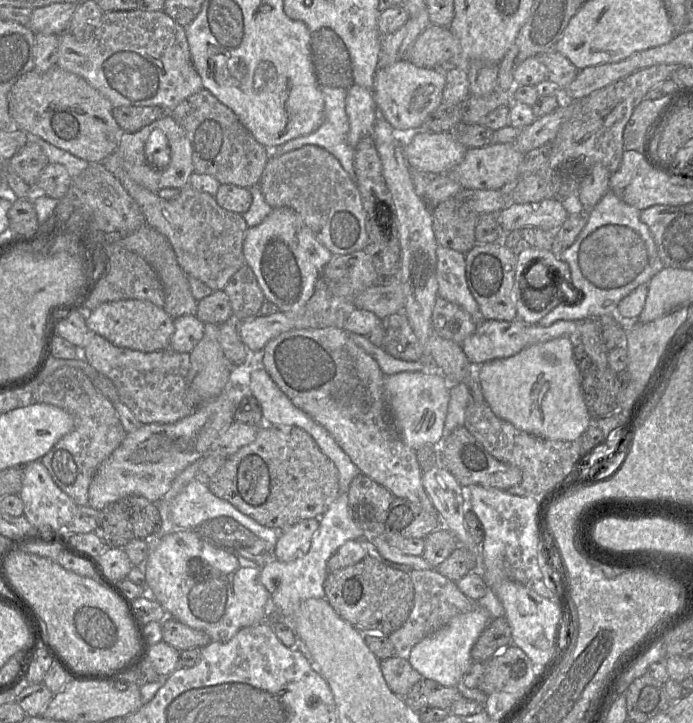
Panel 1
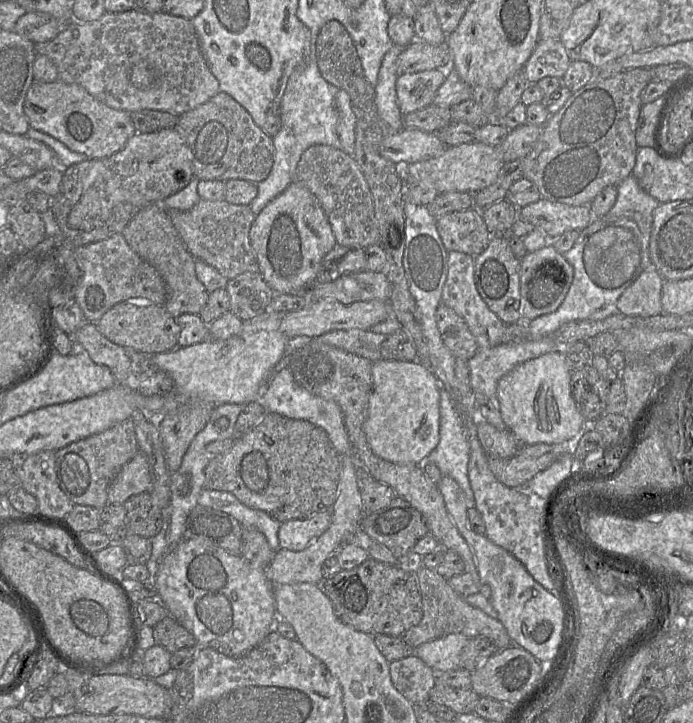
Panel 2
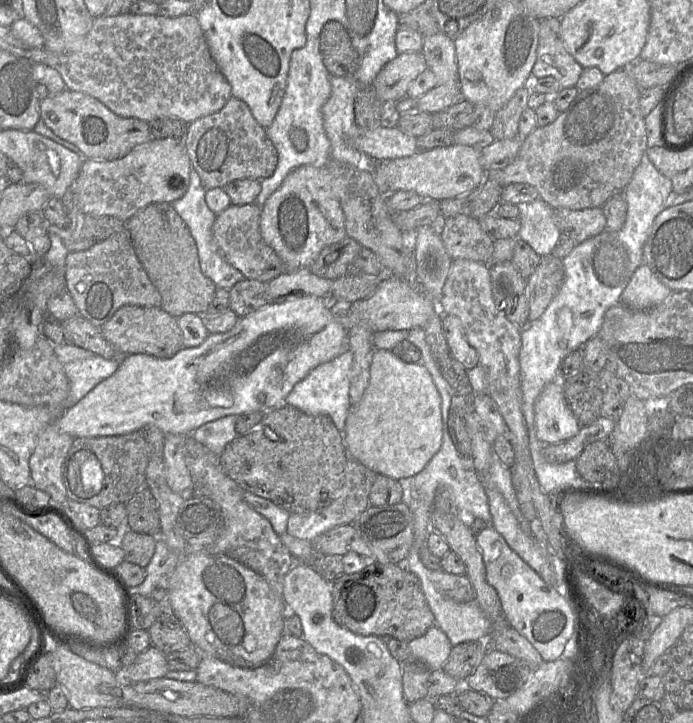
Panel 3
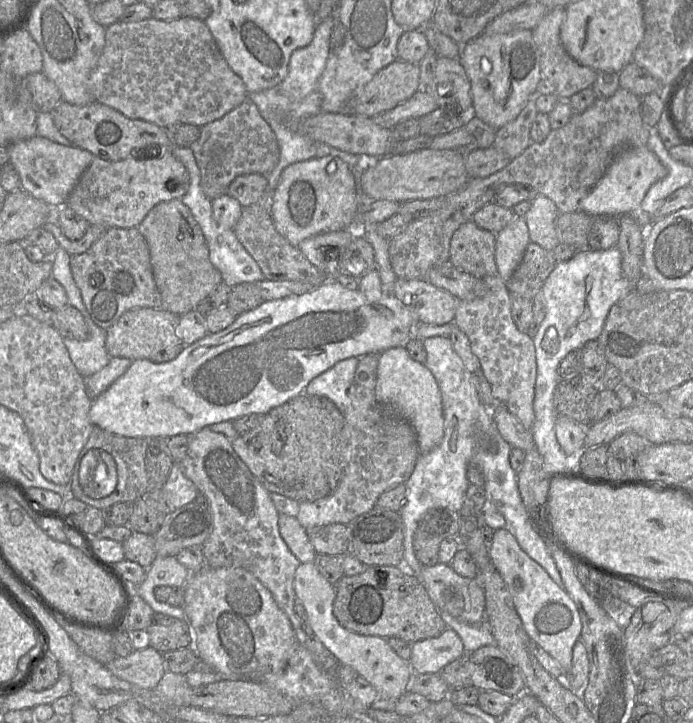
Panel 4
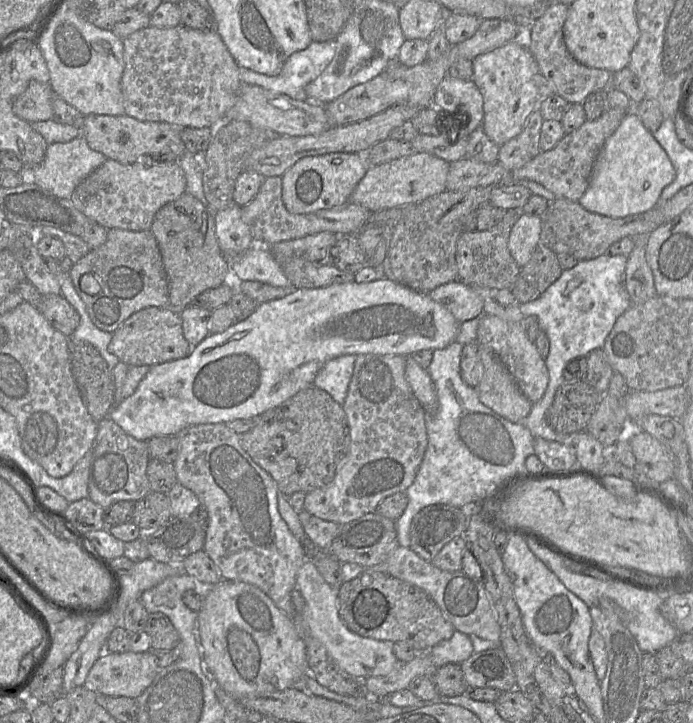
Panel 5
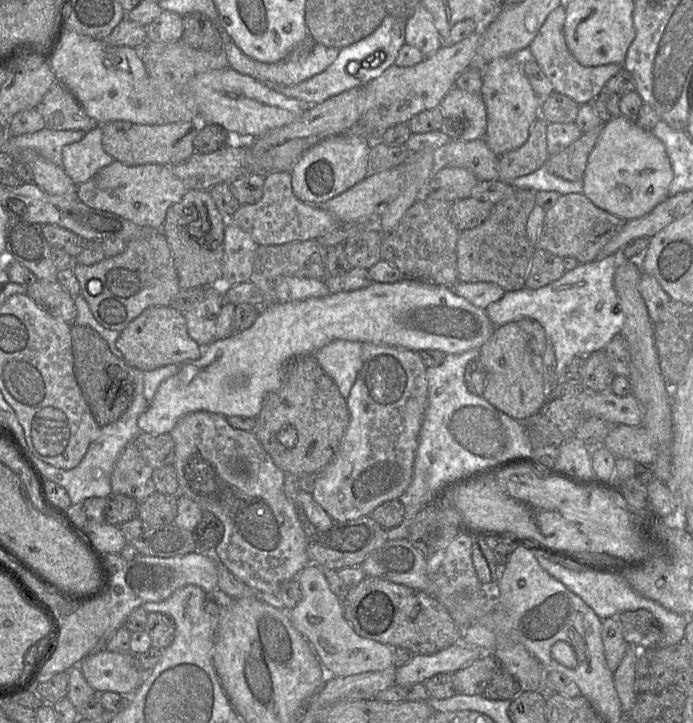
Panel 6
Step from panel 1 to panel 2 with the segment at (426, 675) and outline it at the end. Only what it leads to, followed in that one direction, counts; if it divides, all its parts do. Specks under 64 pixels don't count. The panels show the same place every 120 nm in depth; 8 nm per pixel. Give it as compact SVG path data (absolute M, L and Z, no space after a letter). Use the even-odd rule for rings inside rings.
M452 633L419 645L413 654L436 673L441 673L459 667L460 653L467 641L465 635Z

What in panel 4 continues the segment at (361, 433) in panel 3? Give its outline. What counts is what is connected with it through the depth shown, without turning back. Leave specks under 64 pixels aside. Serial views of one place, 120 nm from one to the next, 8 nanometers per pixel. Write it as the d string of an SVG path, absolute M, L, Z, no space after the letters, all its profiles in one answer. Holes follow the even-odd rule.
M404 347L390 348L379 354L375 395L381 406L411 424L420 455L440 444L444 436L444 414L439 386L432 372L423 363L413 360Z

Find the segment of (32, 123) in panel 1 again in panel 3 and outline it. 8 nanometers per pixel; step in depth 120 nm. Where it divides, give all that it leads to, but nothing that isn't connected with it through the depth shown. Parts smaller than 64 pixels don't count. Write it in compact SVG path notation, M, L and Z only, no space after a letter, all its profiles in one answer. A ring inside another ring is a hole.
M65 89L41 99L39 107L40 118L46 126L58 137L77 146L86 159L120 159L135 146L154 139L148 122L120 117L99 100L83 92Z

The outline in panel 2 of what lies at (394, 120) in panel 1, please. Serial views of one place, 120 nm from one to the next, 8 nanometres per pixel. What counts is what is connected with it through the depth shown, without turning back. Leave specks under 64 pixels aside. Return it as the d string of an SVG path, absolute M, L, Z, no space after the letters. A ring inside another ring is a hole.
M439 68L398 76L395 86L401 114L406 115L432 104L445 77L445 70Z

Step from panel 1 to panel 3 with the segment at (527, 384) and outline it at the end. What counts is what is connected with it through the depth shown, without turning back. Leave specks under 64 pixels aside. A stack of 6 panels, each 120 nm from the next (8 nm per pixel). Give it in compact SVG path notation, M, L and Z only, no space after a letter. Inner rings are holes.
M560 379L545 386L534 403L536 437L545 444L563 442L575 436L581 425L568 408Z

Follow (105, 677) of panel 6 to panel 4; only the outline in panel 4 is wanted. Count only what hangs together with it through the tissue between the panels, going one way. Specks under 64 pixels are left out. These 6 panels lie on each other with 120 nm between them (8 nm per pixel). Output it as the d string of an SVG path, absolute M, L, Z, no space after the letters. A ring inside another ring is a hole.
M151 646L134 650L126 657L116 657L105 666L116 677L146 690L156 688L166 673L163 654Z

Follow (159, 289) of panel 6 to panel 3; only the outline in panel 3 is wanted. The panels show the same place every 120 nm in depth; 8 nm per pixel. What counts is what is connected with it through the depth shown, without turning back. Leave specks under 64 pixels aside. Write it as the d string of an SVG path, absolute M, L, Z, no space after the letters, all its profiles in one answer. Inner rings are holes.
M126 228L85 251L69 252L65 279L66 290L72 296L79 315L97 327L102 327L125 305L161 307L162 304L161 295L139 261Z

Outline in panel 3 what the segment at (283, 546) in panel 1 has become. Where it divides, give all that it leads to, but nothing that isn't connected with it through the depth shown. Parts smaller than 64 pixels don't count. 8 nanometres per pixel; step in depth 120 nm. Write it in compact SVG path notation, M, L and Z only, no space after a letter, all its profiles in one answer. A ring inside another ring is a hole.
M354 458L347 459L342 488L330 505L306 514L290 514L286 533L302 540L313 541L318 535L335 527L352 524L369 506L369 493L377 473L368 469Z

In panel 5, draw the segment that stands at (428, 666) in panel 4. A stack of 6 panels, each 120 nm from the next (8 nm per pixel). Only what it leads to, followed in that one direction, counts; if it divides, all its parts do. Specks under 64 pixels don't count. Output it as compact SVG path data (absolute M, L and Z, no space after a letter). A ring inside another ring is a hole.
M455 630L450 639L438 643L427 652L419 653L428 653L438 669L446 664L462 663L474 653L474 650L469 636Z

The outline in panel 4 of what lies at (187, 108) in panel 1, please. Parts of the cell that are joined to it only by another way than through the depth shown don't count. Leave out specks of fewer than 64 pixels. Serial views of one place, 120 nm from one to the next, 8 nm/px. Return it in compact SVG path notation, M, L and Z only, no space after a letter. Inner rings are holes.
M249 99L222 118L200 128L199 138L191 145L200 171L203 193L212 201L227 194L231 182L242 175L268 175L279 162L279 145L258 107Z

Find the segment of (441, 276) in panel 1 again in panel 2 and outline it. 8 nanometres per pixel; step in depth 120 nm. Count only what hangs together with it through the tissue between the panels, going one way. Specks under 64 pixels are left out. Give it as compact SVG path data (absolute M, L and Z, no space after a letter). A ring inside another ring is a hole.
M448 252L448 274L443 286L441 302L465 320L479 349L491 349L502 344L502 336L507 325L489 309L476 288L474 258L462 252Z

